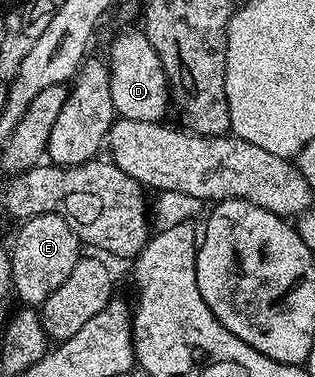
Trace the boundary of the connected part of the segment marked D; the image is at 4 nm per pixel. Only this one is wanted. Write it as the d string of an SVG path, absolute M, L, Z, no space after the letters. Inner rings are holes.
M135 27L117 34L111 41L111 58L106 58L105 64L111 70L113 107L120 118L141 123L162 122L166 118L163 116L167 113L167 105L169 109L172 104L171 90L161 59L157 59L157 51L153 51L153 43L149 43L142 28Z

